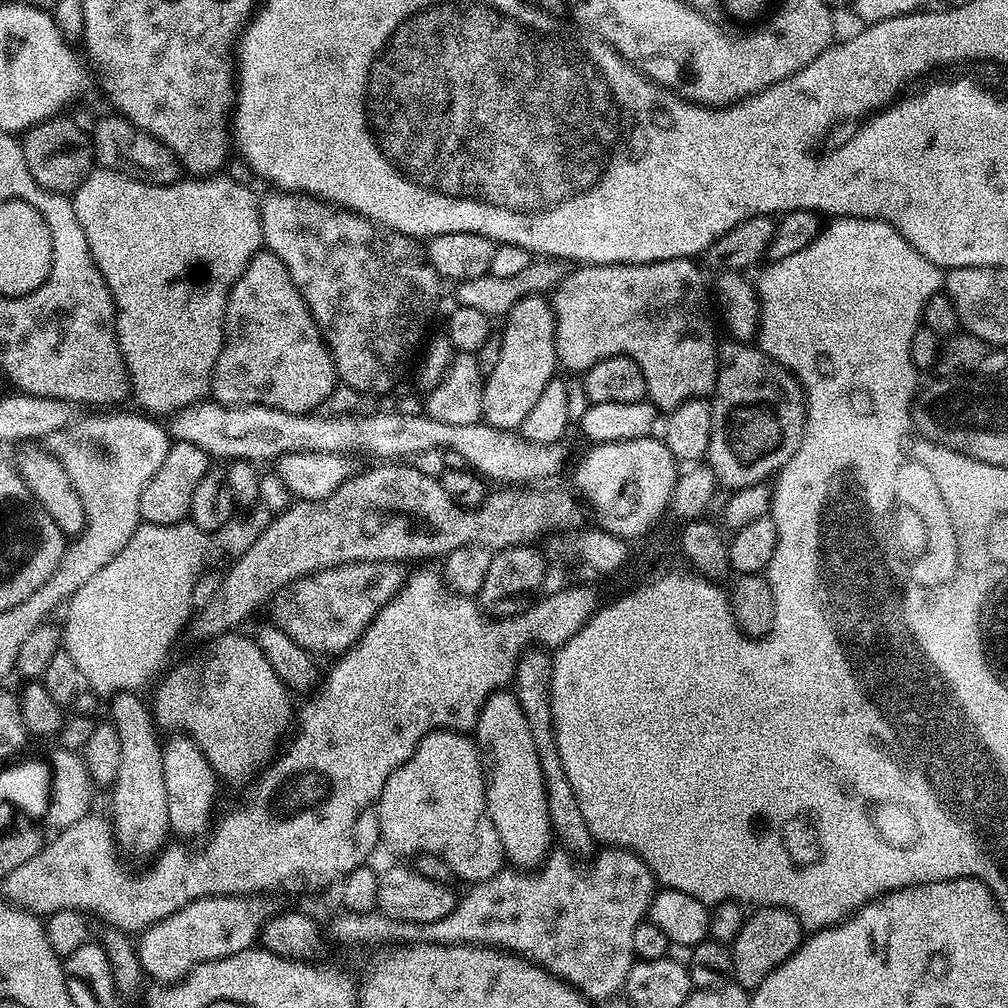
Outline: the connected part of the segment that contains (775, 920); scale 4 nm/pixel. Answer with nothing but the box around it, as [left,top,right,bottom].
[730,907,806,990]

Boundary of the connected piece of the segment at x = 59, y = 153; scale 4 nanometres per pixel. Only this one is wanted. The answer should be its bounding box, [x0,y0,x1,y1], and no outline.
[22,114,94,193]

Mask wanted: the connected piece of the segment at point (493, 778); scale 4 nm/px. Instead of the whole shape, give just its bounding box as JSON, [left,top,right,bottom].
[474,690,554,870]

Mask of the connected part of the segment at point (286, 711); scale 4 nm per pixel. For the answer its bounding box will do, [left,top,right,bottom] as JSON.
[150,630,294,785]

